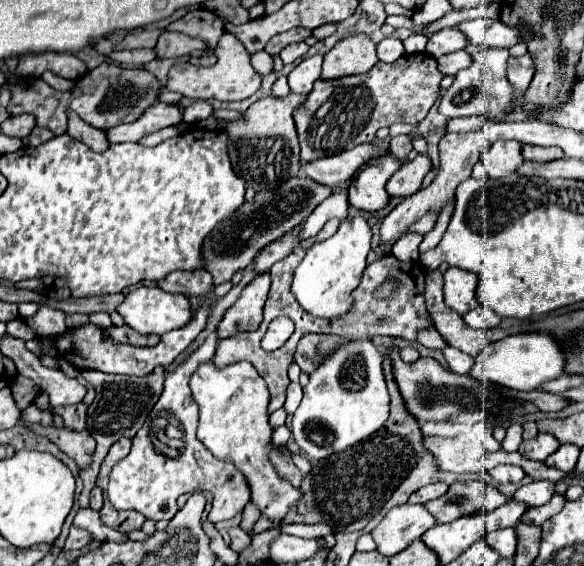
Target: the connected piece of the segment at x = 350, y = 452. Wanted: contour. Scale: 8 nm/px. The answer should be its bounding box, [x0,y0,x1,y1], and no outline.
[283,359,427,535]

